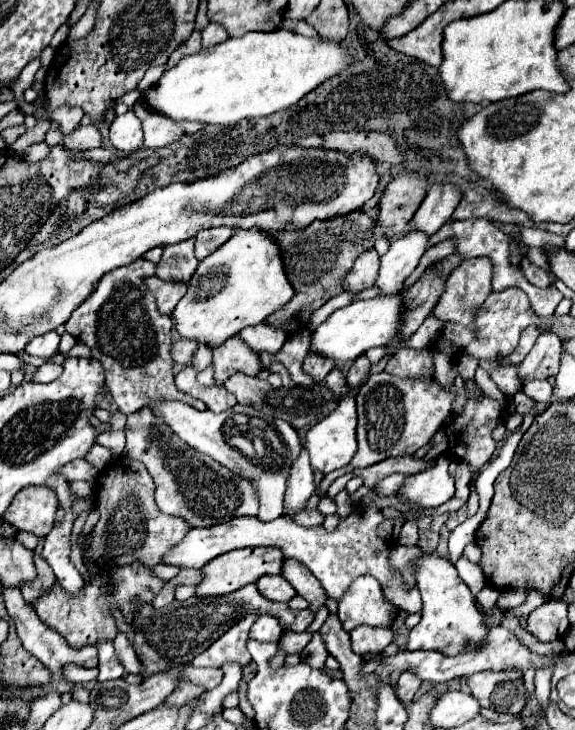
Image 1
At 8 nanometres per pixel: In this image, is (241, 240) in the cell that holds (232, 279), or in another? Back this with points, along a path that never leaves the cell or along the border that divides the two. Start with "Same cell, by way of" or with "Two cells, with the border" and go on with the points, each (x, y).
Same cell, by way of (239, 261)

